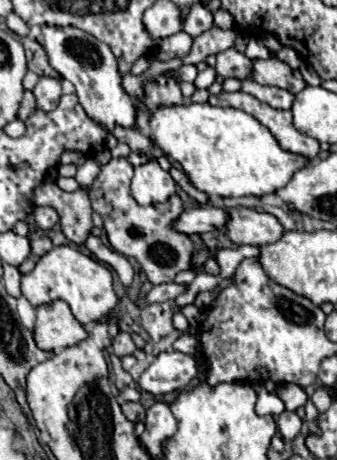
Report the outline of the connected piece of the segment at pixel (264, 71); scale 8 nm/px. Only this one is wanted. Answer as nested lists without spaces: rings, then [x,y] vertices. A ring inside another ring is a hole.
[[[256,59],[254,65],[252,65],[252,73],[250,73],[250,79],[260,83],[260,85],[274,85],[274,87],[280,87],[280,89],[286,89],[286,91],[292,91],[292,93],[298,93],[300,89],[306,87],[302,75],[294,69],[290,69],[286,63],[278,61],[278,59]]]

